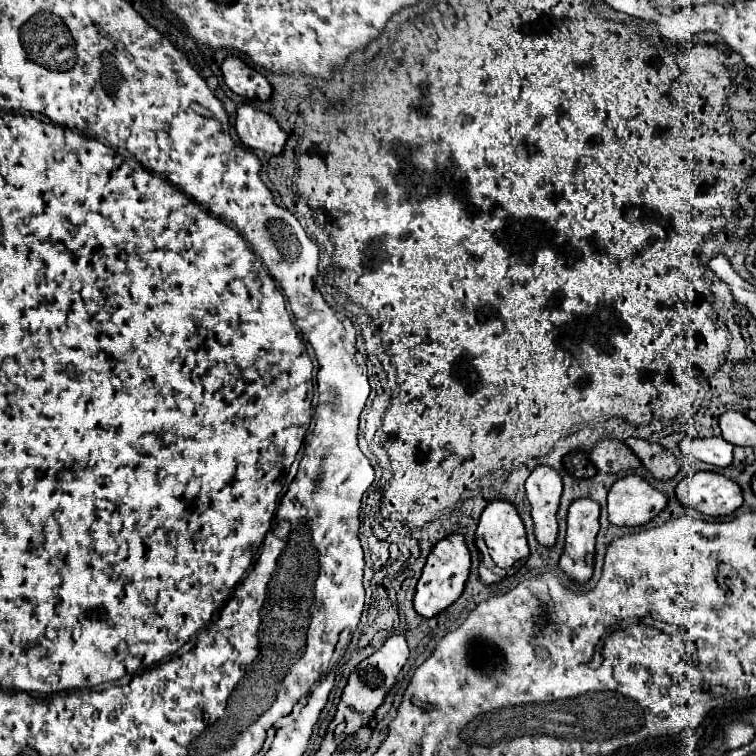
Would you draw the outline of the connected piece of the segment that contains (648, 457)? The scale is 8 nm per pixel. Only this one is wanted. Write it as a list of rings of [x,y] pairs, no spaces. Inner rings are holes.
[[[629,438],[629,440],[625,440],[625,444],[635,452],[635,456],[653,474],[653,478],[669,480],[669,478],[673,478],[677,474],[679,458],[673,456],[661,444],[647,442],[643,438]]]

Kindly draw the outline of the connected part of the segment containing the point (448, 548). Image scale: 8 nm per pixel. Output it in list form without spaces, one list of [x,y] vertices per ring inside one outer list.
[[[451,534],[443,540],[439,540],[433,546],[433,550],[427,558],[427,564],[423,566],[423,574],[417,582],[417,592],[415,592],[415,600],[413,600],[415,610],[421,616],[431,618],[431,616],[437,616],[441,610],[445,610],[447,606],[451,606],[465,588],[469,568],[471,568],[471,554],[469,554],[469,548],[461,534]]]

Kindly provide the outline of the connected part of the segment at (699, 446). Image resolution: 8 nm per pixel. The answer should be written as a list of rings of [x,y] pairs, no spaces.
[[[721,436],[711,438],[685,438],[681,442],[681,452],[693,456],[701,462],[715,464],[715,466],[729,466],[733,460],[733,444],[723,440]]]

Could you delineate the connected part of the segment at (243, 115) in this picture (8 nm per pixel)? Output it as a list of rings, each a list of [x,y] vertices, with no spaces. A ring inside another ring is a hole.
[[[241,104],[237,108],[235,130],[245,146],[267,154],[281,154],[287,140],[287,132],[279,126],[279,122],[253,104]]]

